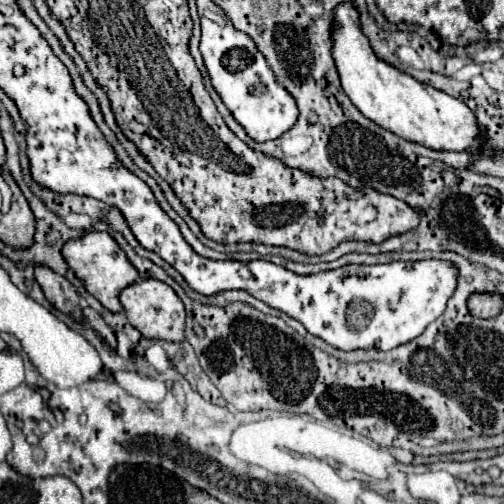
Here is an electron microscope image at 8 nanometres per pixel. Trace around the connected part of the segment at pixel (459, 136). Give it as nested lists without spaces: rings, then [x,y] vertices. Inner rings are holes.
[[[348,2],[348,4],[340,4],[334,10],[334,20],[336,20],[336,28],[334,28],[334,60],[336,60],[336,68],[342,80],[342,88],[346,92],[346,96],[352,100],[352,104],[372,122],[376,122],[380,128],[386,128],[390,132],[394,132],[396,136],[422,144],[426,148],[432,150],[446,150],[446,152],[480,152],[486,146],[486,136],[474,116],[474,112],[458,98],[448,96],[446,92],[440,92],[428,84],[422,84],[418,80],[414,80],[412,76],[404,74],[402,70],[382,62],[370,48],[368,38],[360,32],[360,24],[358,24],[358,12],[356,8]]]

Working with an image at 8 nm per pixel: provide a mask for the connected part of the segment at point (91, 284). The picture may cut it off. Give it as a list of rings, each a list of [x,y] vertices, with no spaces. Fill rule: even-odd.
[[[86,232],[80,240],[68,240],[62,248],[62,256],[66,264],[72,268],[78,280],[82,280],[84,288],[110,312],[122,312],[122,304],[118,300],[120,292],[138,280],[136,268],[128,262],[126,254],[118,248],[106,232]]]

